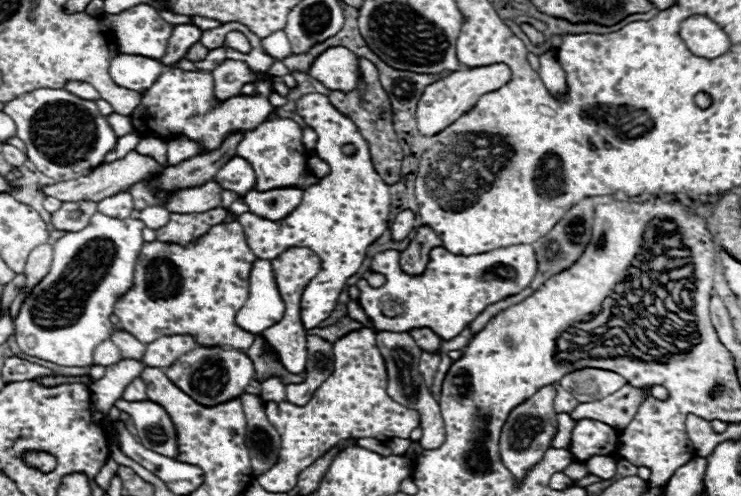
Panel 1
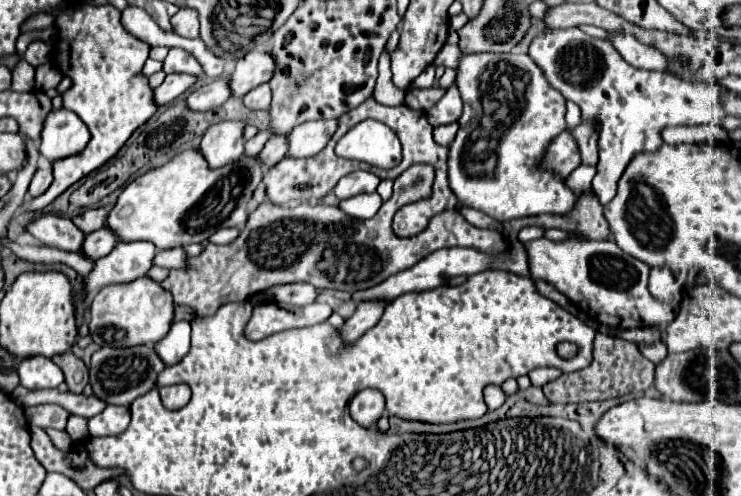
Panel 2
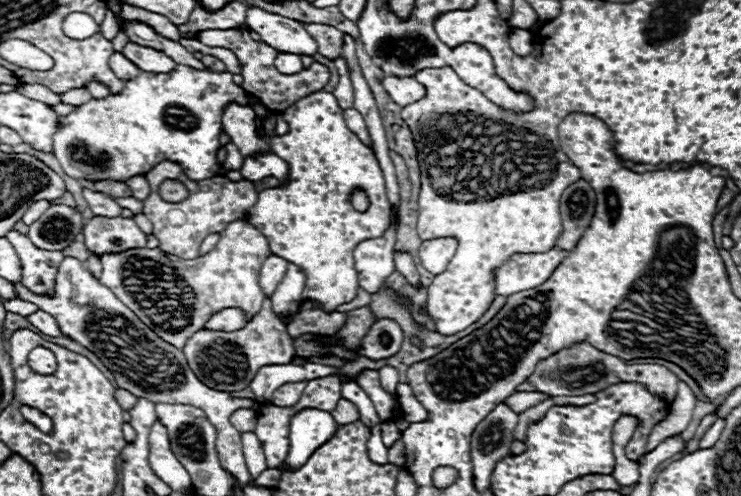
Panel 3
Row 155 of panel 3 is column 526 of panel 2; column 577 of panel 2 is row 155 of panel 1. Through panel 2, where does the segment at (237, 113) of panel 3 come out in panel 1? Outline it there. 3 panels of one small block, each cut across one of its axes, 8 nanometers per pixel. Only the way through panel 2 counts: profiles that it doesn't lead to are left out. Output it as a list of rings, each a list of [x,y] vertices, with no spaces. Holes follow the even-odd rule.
[[[290,118],[266,120],[254,130],[244,132],[244,138],[236,146],[236,154],[252,162],[252,168],[256,170],[256,190],[272,190],[272,188],[288,188],[288,186],[308,188],[318,182],[318,178],[314,178],[306,170],[306,150],[302,144],[302,128]]]

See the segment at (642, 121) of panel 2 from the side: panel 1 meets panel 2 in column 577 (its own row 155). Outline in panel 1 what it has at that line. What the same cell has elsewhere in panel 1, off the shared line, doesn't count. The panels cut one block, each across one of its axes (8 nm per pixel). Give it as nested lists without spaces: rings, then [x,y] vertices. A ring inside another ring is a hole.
[[[40,88],[22,94],[6,102],[2,112],[14,120],[16,136],[26,144],[30,162],[54,180],[74,180],[90,174],[118,140],[92,100],[76,98],[62,88]]]

